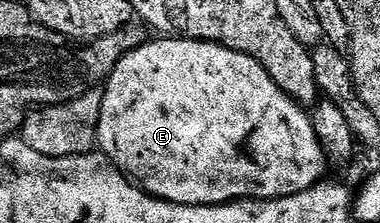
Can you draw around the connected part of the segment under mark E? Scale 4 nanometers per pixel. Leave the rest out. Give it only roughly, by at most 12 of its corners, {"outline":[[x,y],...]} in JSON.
{"outline":[[129,50],[96,146],[181,206],[323,181],[311,115],[256,59]]}

